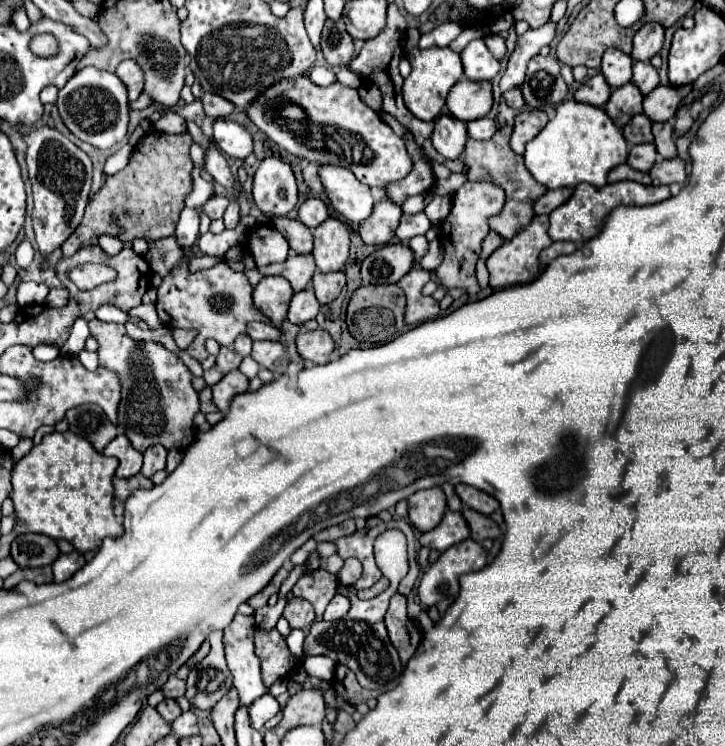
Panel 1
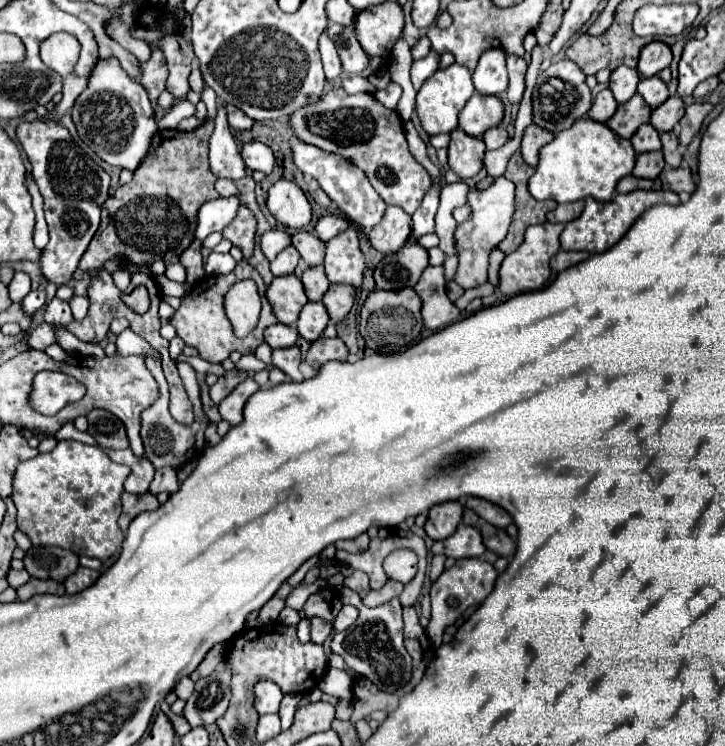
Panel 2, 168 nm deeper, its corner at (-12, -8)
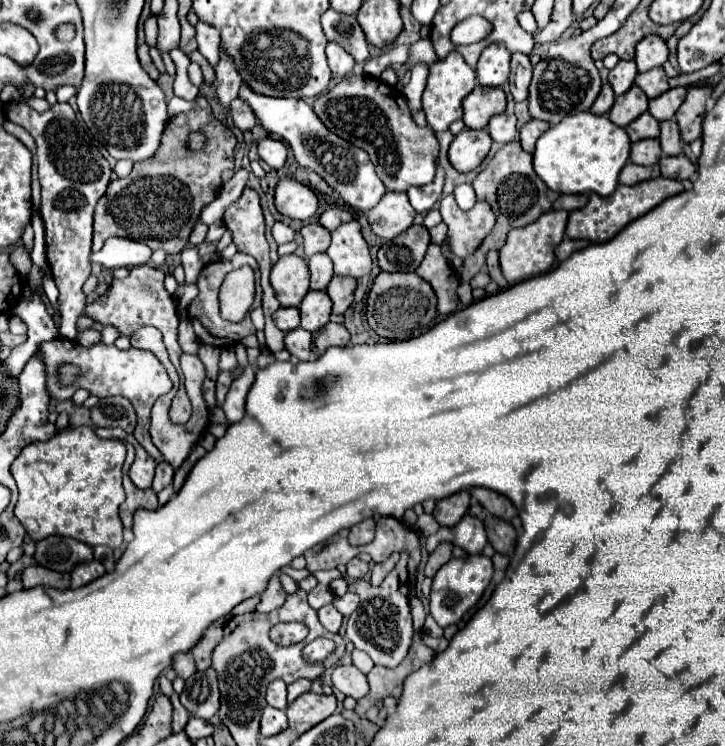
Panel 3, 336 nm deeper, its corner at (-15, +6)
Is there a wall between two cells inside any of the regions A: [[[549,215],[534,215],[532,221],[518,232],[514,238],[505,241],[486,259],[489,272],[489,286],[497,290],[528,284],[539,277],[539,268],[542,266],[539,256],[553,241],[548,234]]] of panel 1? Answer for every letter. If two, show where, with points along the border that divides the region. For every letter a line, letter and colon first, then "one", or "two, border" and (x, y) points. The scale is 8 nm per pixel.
A: one

